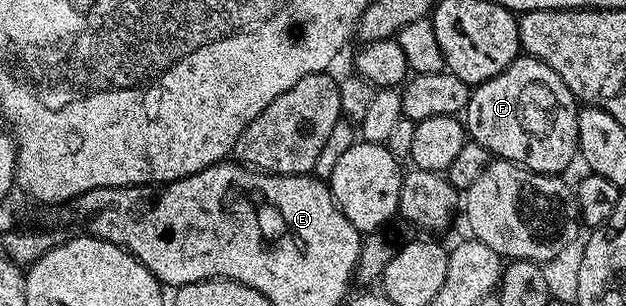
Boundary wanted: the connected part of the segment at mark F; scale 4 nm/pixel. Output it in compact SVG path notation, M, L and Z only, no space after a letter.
M521 55L501 73L471 90L462 120L467 136L493 158L541 175L560 175L578 157L580 111L570 87L549 65Z

